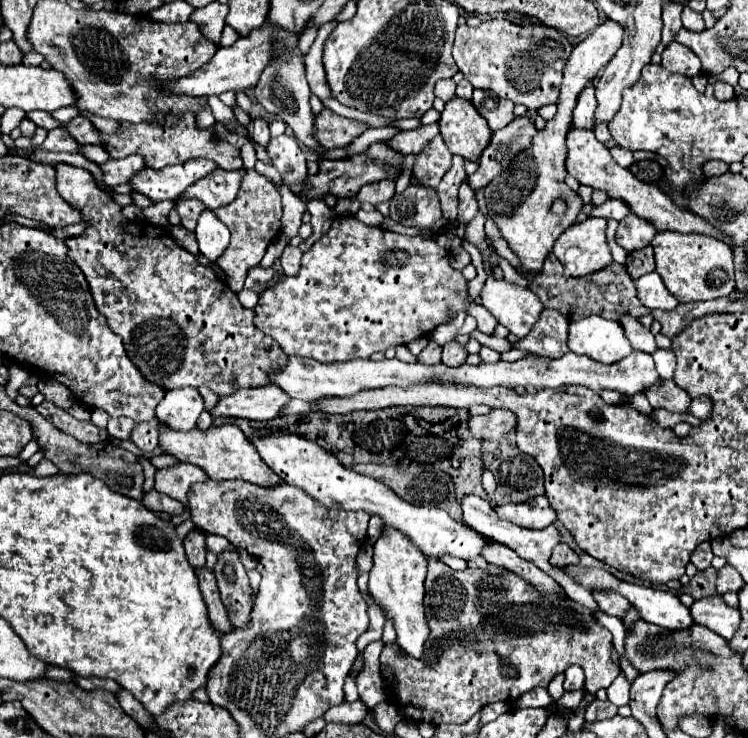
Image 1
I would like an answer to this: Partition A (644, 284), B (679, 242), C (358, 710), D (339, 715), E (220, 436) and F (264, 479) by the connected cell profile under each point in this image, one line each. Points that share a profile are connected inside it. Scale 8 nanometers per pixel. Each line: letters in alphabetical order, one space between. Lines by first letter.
A
B
C D
E F

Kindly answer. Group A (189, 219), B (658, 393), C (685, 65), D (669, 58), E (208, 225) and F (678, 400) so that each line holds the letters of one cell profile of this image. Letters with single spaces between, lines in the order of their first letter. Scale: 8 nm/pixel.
A
B F
C D
E

